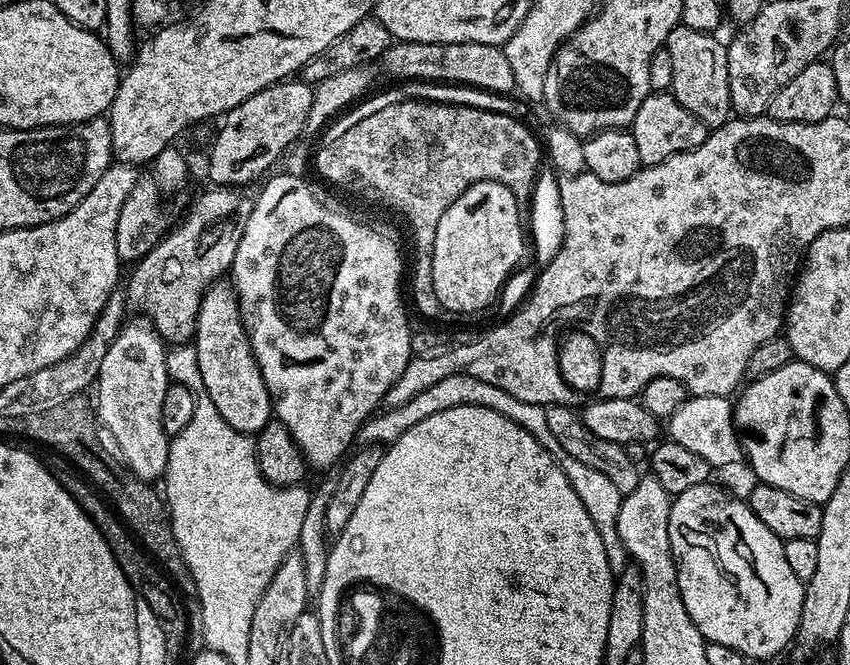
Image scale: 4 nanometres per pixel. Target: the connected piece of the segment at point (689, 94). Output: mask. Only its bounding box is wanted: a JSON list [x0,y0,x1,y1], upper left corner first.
[666,23,734,129]

